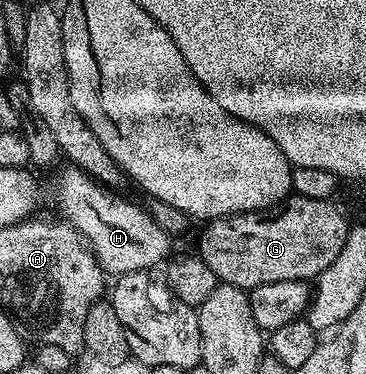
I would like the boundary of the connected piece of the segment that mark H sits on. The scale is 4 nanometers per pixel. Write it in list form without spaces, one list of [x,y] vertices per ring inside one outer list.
[[[65,167],[56,180],[56,204],[60,207],[61,214],[64,215],[61,217],[80,233],[105,273],[143,272],[155,269],[155,264],[162,263],[161,265],[163,265],[169,259],[168,243],[170,243],[170,237],[161,226],[158,226],[158,222],[154,220],[147,207],[139,208],[134,201],[127,200],[126,197],[119,196],[116,192],[111,192],[111,187],[100,183],[80,167]]]

